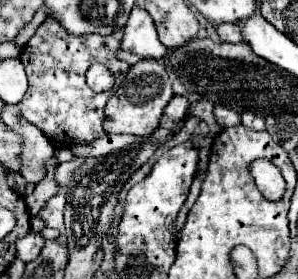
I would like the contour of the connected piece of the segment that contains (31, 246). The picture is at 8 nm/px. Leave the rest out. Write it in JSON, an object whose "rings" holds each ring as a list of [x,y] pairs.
{"rings":[[[31,231],[27,237],[16,241],[16,257],[24,263],[33,261],[39,256],[43,248],[45,239],[38,232]]]}

